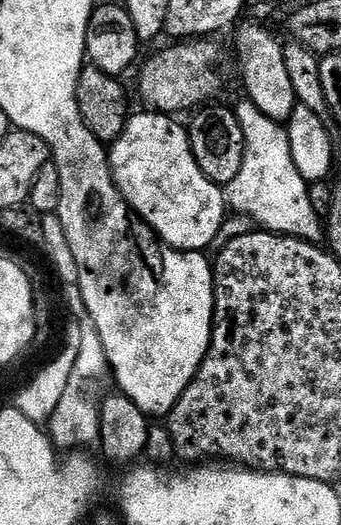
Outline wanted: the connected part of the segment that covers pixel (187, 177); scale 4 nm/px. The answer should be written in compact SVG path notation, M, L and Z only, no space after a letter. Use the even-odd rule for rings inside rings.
M135 112L127 120L122 134L109 146L110 173L114 177L114 186L130 204L131 210L158 234L159 241L174 248L171 250L187 253L209 250L228 214L223 186L212 183L208 175L200 171L200 163L196 163L192 155L190 134L183 122L181 125L178 119L165 113L145 112Z

